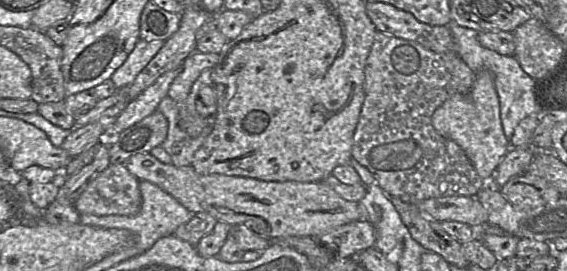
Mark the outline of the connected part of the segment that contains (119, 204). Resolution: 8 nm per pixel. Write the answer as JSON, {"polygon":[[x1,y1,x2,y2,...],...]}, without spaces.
{"polygon":[[111,164,87,185,73,206,84,215,134,216,140,211,141,204,139,180,128,171,125,164]]}

